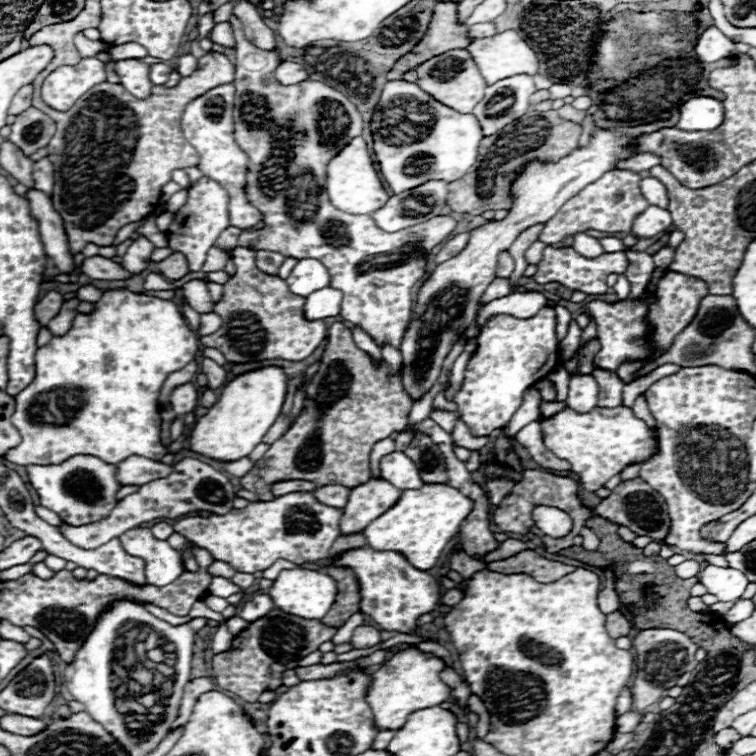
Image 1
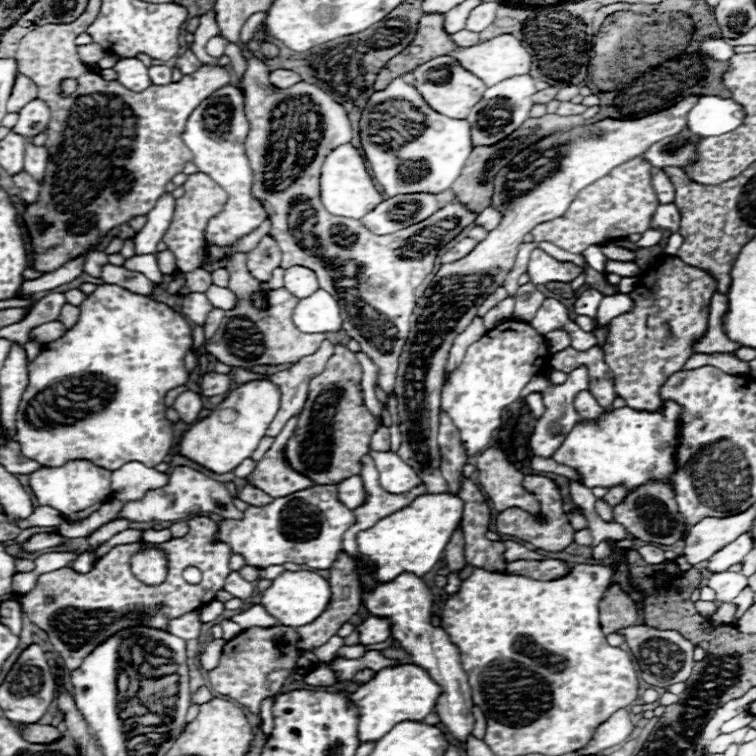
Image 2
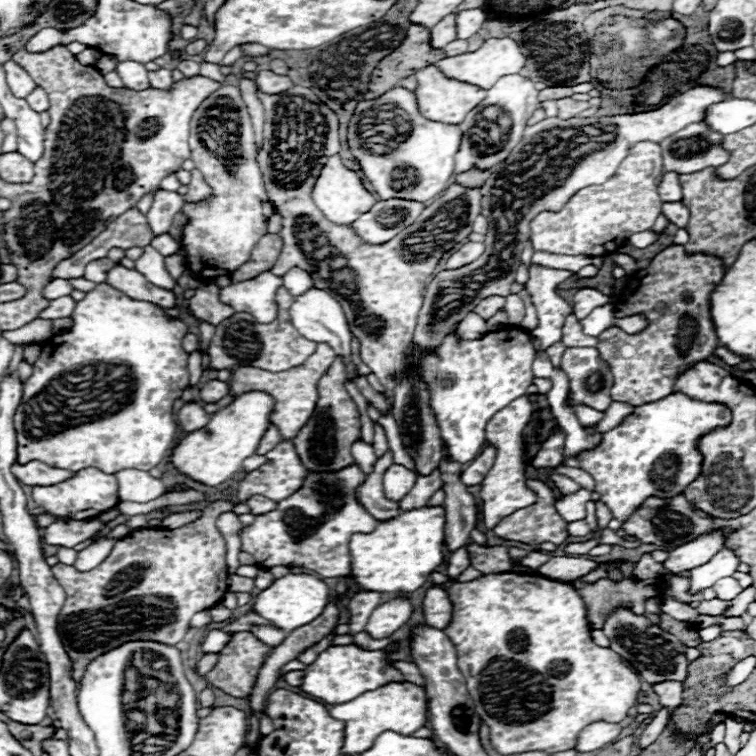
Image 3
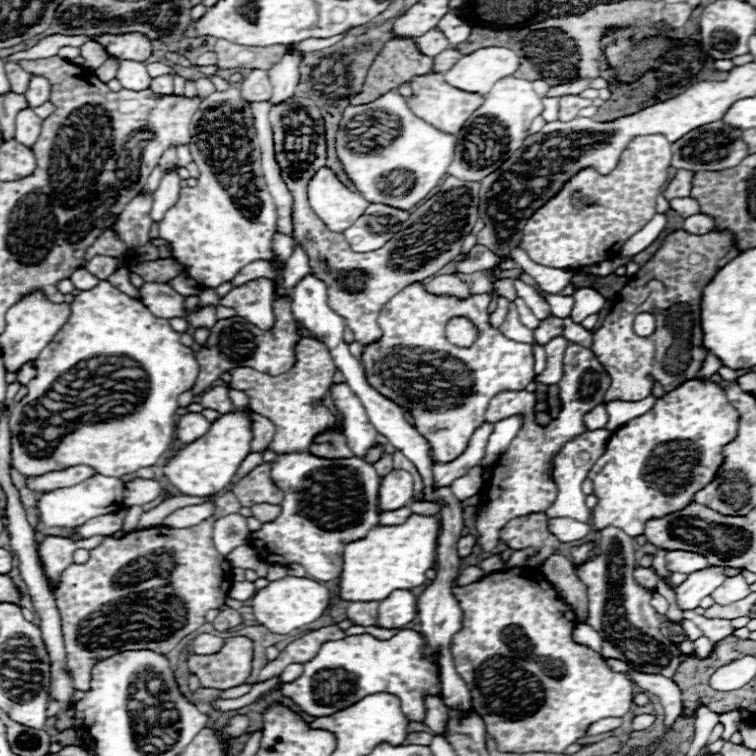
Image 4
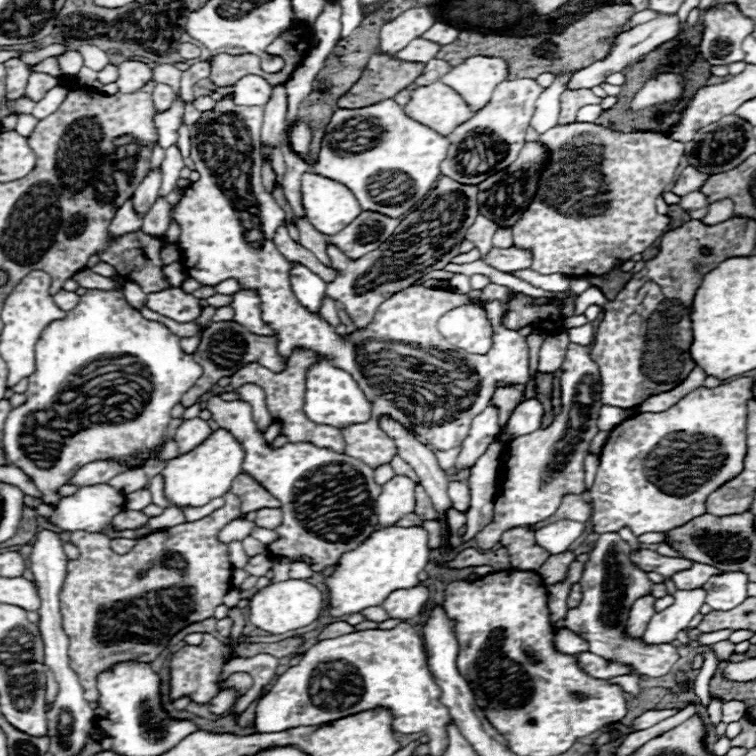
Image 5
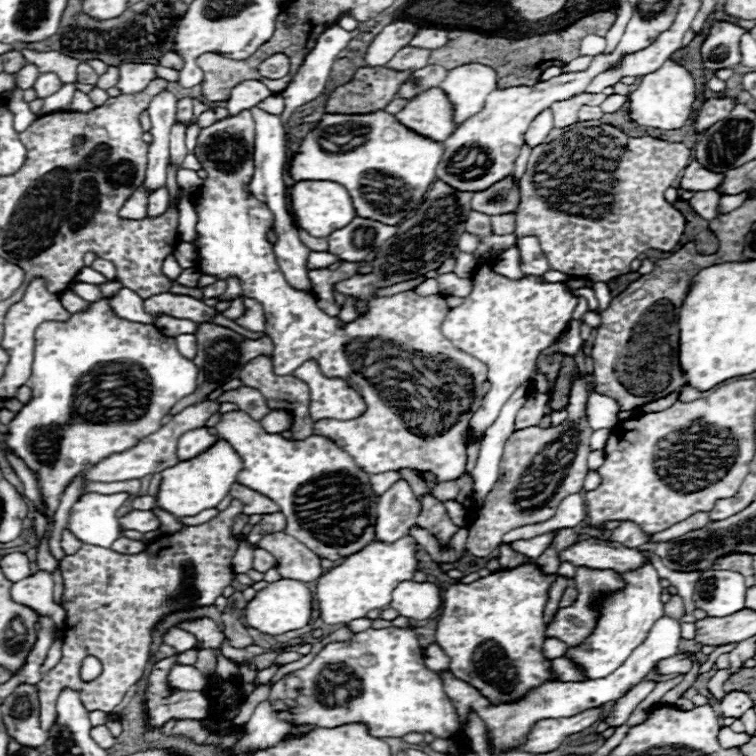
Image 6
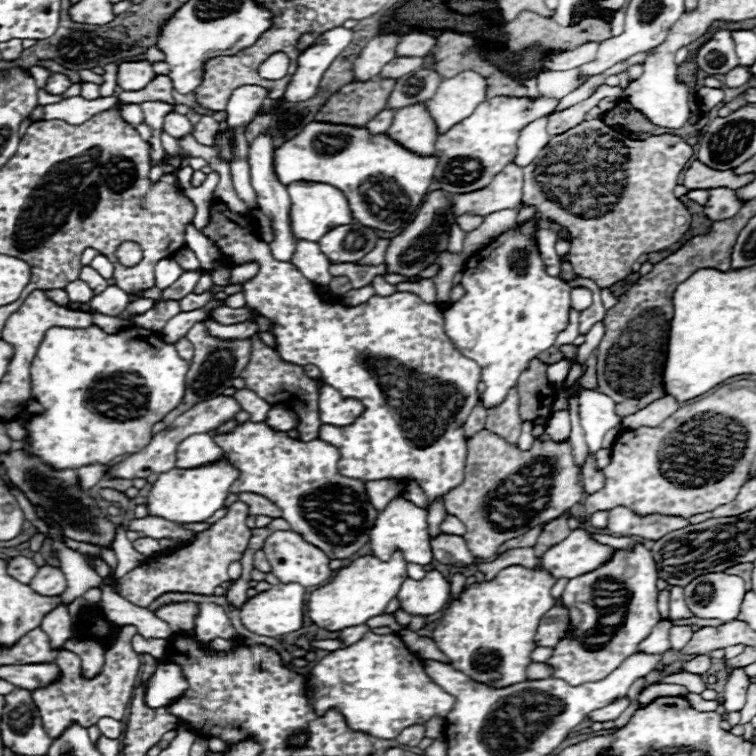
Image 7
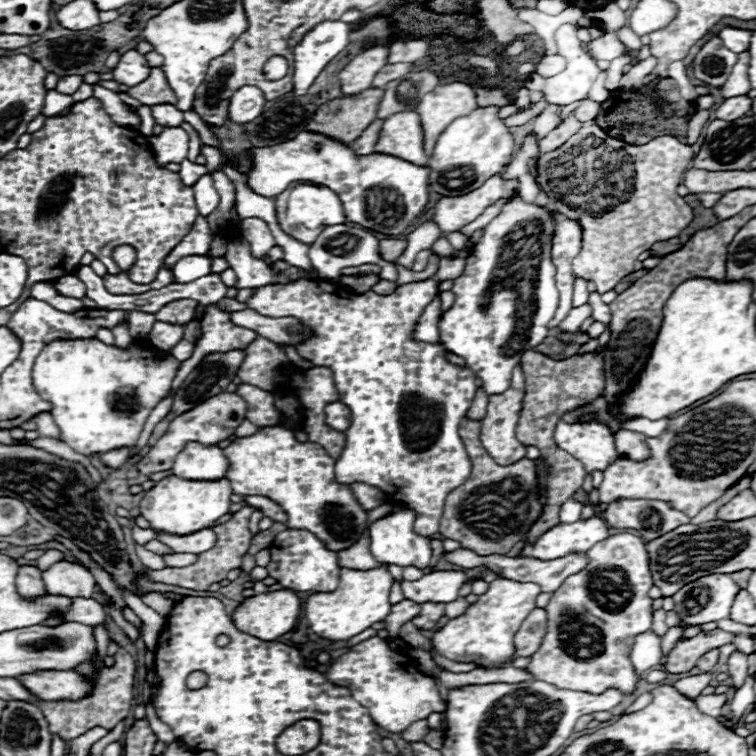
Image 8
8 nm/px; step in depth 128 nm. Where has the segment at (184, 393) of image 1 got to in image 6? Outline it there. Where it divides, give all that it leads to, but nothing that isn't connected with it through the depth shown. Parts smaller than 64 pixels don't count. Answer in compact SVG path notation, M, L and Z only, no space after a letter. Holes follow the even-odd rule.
M200 428L200 430L190 430L188 434L182 434L180 436L180 442L178 442L178 460L184 462L184 460L192 460L196 458L198 454L206 452L210 446L216 444L216 436L212 436L208 432L208 428Z

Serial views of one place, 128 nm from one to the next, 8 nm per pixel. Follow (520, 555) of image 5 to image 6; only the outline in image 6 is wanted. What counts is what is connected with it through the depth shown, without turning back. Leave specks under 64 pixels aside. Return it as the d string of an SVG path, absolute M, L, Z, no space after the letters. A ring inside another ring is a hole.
M502 544L498 550L500 550L498 560L500 560L500 566L502 566L502 568L514 568L514 566L520 566L520 564L524 564L524 562L532 562L532 560L526 560L524 556L512 552L512 550L510 550L510 544Z

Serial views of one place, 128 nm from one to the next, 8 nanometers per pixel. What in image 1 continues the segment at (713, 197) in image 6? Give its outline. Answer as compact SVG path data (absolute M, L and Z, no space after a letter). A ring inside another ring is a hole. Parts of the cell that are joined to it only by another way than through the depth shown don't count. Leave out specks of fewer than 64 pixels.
M648 206L648 210L644 210L640 218L636 218L636 224L632 226L632 234L636 238L652 238L670 226L672 226L672 214L666 208Z

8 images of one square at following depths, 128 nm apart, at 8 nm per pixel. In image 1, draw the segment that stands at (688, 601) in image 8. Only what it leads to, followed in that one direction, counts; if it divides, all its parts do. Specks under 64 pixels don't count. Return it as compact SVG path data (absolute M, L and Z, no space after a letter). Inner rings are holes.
M710 564L700 572L700 584L704 584L706 590L720 602L734 602L744 594L748 578L740 570L718 568Z

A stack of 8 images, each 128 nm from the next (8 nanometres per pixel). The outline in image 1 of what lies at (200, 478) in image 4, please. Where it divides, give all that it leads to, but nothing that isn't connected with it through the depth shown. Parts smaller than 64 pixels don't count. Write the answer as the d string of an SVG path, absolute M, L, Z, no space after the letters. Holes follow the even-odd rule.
M266 366L240 374L222 388L218 402L208 410L208 414L196 420L188 438L190 450L216 462L234 462L248 456L262 442L268 428L280 416L284 398L286 374L282 372L282 368Z

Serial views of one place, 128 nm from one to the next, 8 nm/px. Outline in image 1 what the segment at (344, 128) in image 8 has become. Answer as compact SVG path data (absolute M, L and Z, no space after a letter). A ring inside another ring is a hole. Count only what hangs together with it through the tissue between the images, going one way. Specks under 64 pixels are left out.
M438 2L434 6L432 20L428 24L424 38L392 66L392 70L386 74L386 80L396 80L404 72L430 60L432 56L438 56L438 54L444 54L444 52L456 50L456 48L466 48L470 42L472 40L468 38L466 26L458 24L458 20L456 20L456 4Z

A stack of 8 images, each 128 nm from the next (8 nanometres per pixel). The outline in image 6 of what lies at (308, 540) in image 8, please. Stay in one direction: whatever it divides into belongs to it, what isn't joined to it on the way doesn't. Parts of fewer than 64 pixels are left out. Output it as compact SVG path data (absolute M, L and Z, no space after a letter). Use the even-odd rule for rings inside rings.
M284 532L264 536L258 542L258 546L276 558L278 562L276 570L280 578L290 578L298 582L316 582L324 574L320 558L302 542L294 540Z

